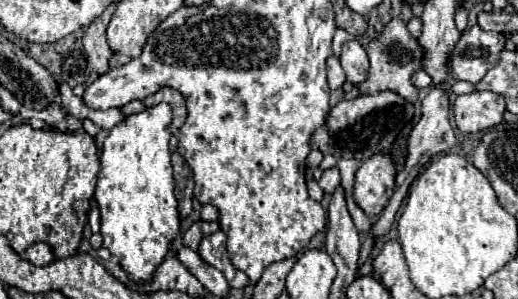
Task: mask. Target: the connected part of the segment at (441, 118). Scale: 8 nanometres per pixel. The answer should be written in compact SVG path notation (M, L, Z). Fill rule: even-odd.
M434 87L434 89L428 93L428 97L422 101L422 119L414 125L414 129L412 129L412 133L410 133L410 137L408 137L408 153L406 153L404 169L396 175L396 187L394 187L394 195L390 197L390 203L388 203L386 209L378 215L378 221L372 225L370 233L366 235L366 239L364 239L364 243L362 243L360 261L358 261L360 267L362 267L362 265L366 263L366 259L372 255L372 249L374 249L374 245L376 245L376 237L384 237L384 235L390 231L390 227L392 227L392 223L394 223L394 215L396 215L396 211L400 209L400 205L402 205L402 201L404 201L404 197L406 197L406 193L408 193L408 187L410 187L410 183L416 179L416 175L420 173L420 169L422 169L434 155L438 155L438 153L442 153L442 151L448 151L448 149L452 149L452 147L456 145L456 137L454 137L454 131L452 131L450 121L448 121L448 107L450 107L450 103L448 103L448 93L442 91L442 89L438 89L438 87Z

